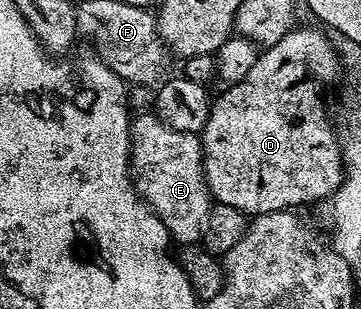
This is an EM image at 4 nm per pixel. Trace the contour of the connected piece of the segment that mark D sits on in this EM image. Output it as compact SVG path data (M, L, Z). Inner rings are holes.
M294 27L292 32L289 32L283 38L279 38L279 42L275 42L275 46L264 49L264 51L258 55L255 66L251 66L251 70L247 73L247 78L243 78L239 82L228 85L228 87L224 89L225 93L223 93L218 100L216 97L216 99L210 103L207 126L199 135L201 137L203 163L205 165L205 181L209 187L210 197L212 197L216 203L222 204L223 206L235 206L235 210L239 210L245 213L246 217L252 218L259 214L297 210L300 209L300 204L311 204L315 200L325 199L326 201L337 191L343 179L341 146L338 133L335 131L335 124L329 121L329 112L325 109L325 88L331 87L336 80L338 83L343 69L341 67L341 58L335 44L332 44L332 42L324 36L326 33L322 31L320 27L317 28Z

